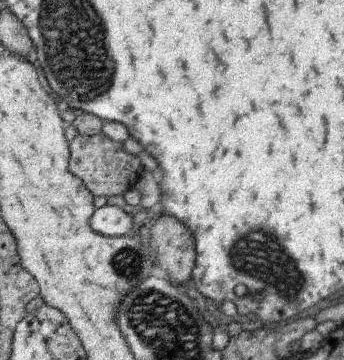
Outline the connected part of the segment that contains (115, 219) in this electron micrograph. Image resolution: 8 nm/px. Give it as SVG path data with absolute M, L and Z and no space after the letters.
M105 205L95 210L90 218L90 228L96 230L98 234L106 237L118 237L129 235L135 231L131 214L124 212L118 206Z

